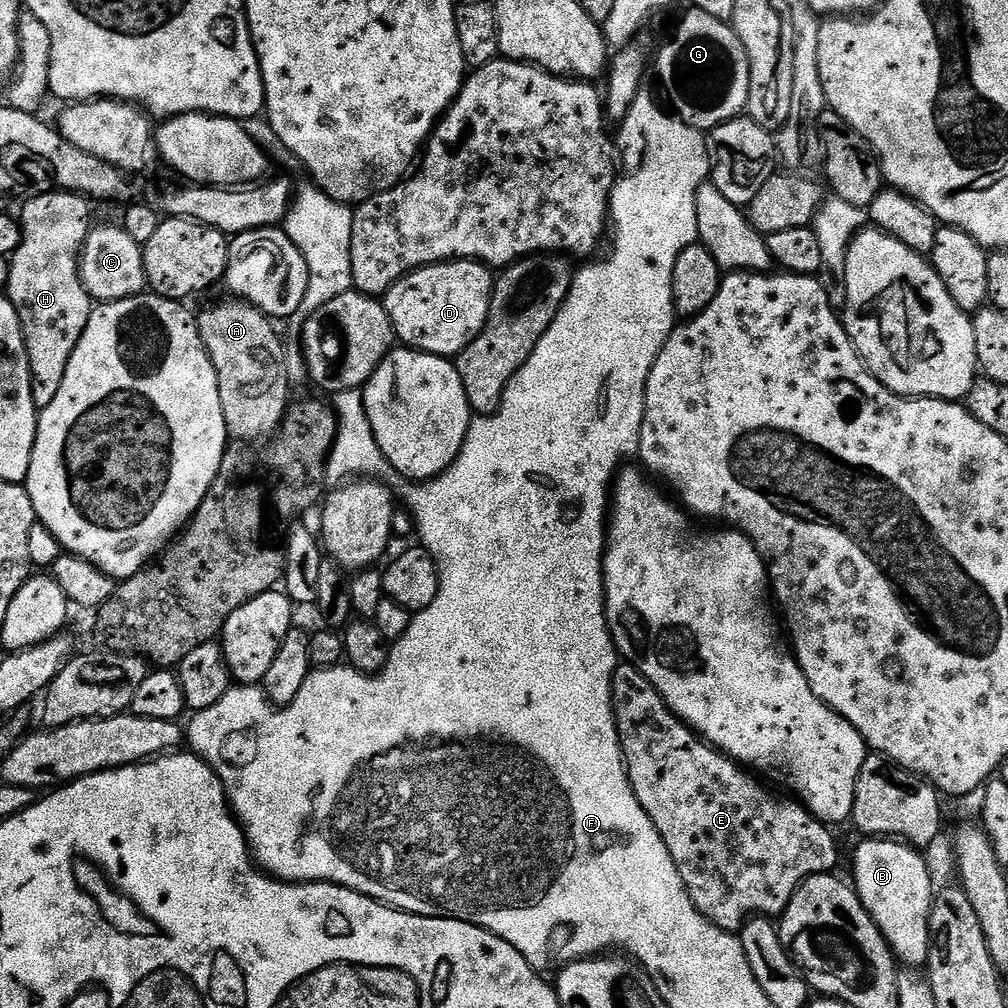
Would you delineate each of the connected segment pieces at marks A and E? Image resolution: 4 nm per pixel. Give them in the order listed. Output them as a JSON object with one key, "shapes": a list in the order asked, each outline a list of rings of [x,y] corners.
{"shapes":[[[[227,298],[221,304],[212,304],[204,313],[199,313],[196,316],[196,325],[200,331],[200,337],[204,343],[204,348],[208,351],[208,357],[210,362],[214,366],[214,374],[218,374],[218,394],[222,398],[222,414],[226,418],[226,426],[228,427],[228,435],[233,441],[239,442],[244,446],[255,445],[255,440],[260,440],[259,442],[267,441],[273,434],[275,434],[276,429],[280,427],[280,424],[284,420],[284,414],[288,410],[288,405],[290,403],[290,397],[288,397],[288,392],[290,392],[290,385],[286,376],[286,369],[283,365],[284,356],[284,345],[282,343],[282,336],[276,333],[276,328],[271,324],[269,317],[257,310],[253,304],[249,304],[247,300],[241,300],[239,298]]],[[[627,662],[617,663],[612,675],[612,713],[616,719],[616,729],[620,735],[620,748],[624,752],[624,769],[628,772],[628,781],[633,794],[638,798],[642,810],[654,822],[662,842],[666,842],[666,850],[670,850],[670,858],[674,858],[674,866],[678,866],[678,874],[682,874],[684,888],[690,894],[694,906],[705,916],[710,923],[718,926],[723,932],[739,933],[740,929],[753,918],[779,918],[784,915],[790,898],[800,889],[803,880],[812,876],[823,876],[831,873],[836,864],[836,840],[832,837],[833,829],[824,821],[816,819],[807,808],[799,803],[779,804],[764,788],[759,788],[741,765],[725,756],[723,752],[717,752],[711,744],[697,737],[696,733],[679,720],[668,708],[668,704],[658,694],[658,690],[649,682],[643,674]]]]}

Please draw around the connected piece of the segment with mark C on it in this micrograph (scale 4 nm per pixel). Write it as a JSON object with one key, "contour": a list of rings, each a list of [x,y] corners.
{"contour":[[[104,224],[101,228],[100,225],[93,227],[80,250],[80,277],[82,286],[86,286],[93,301],[101,304],[141,295],[148,283],[143,247],[134,242],[130,234],[126,234],[123,226],[111,228],[110,225]]]}

